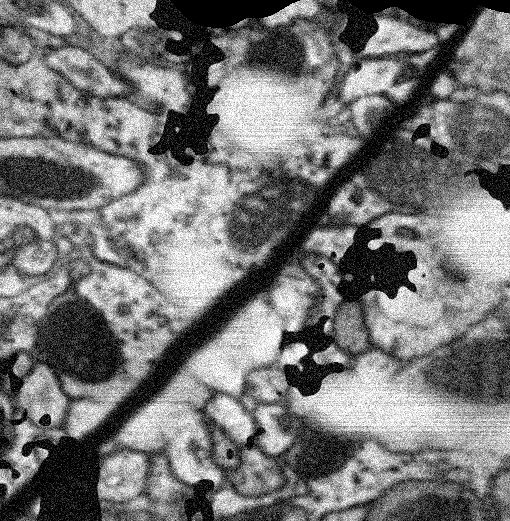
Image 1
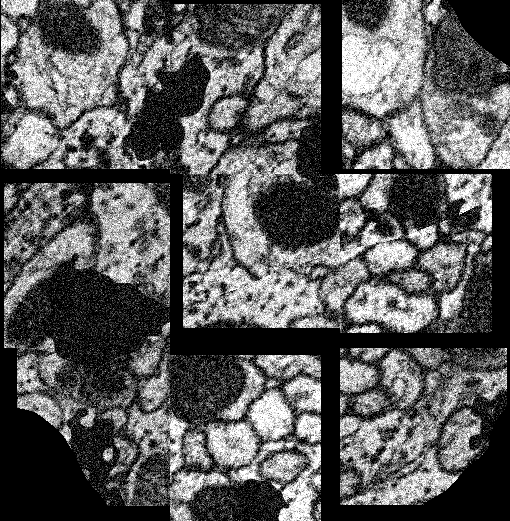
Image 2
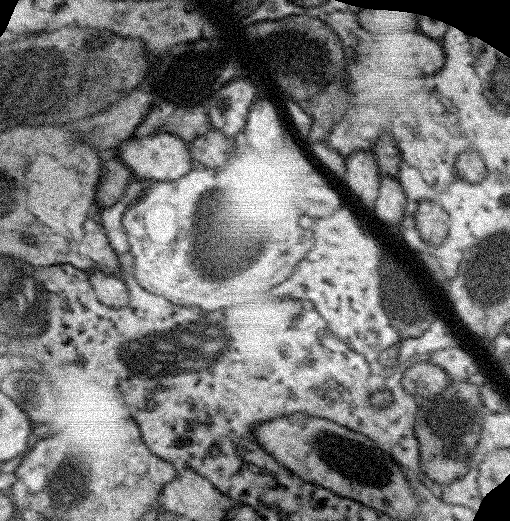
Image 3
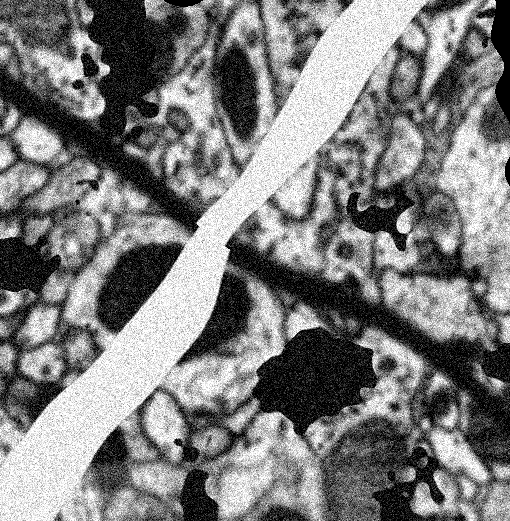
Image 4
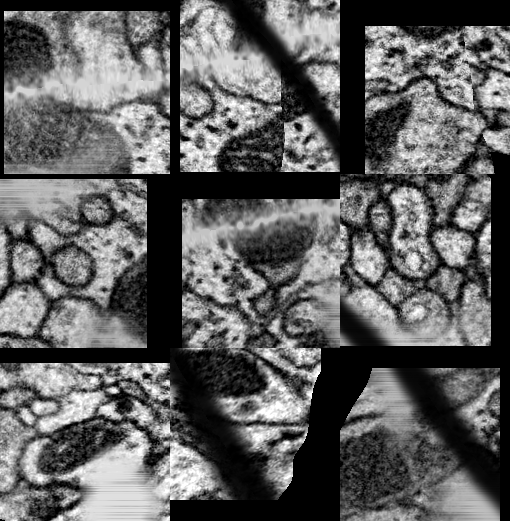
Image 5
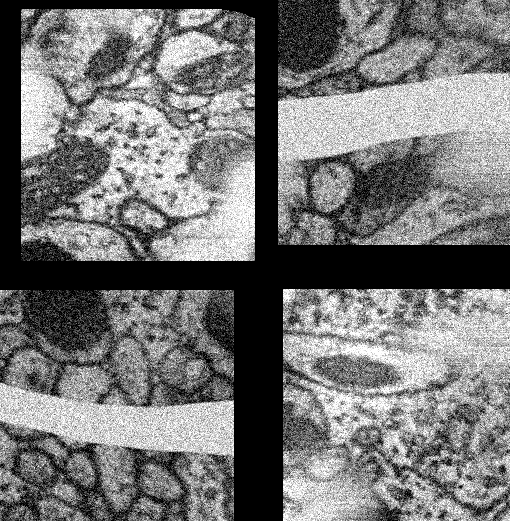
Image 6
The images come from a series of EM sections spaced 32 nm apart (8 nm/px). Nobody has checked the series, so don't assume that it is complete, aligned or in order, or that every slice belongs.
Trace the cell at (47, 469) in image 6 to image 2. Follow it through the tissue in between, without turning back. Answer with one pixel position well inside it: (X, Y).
(281, 466)

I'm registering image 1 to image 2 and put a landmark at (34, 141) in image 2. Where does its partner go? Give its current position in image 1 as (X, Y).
(158, 92)

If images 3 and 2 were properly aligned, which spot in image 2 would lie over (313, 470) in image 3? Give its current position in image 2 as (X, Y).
(33, 275)

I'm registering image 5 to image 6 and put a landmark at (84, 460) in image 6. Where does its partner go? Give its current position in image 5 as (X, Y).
(19, 270)

